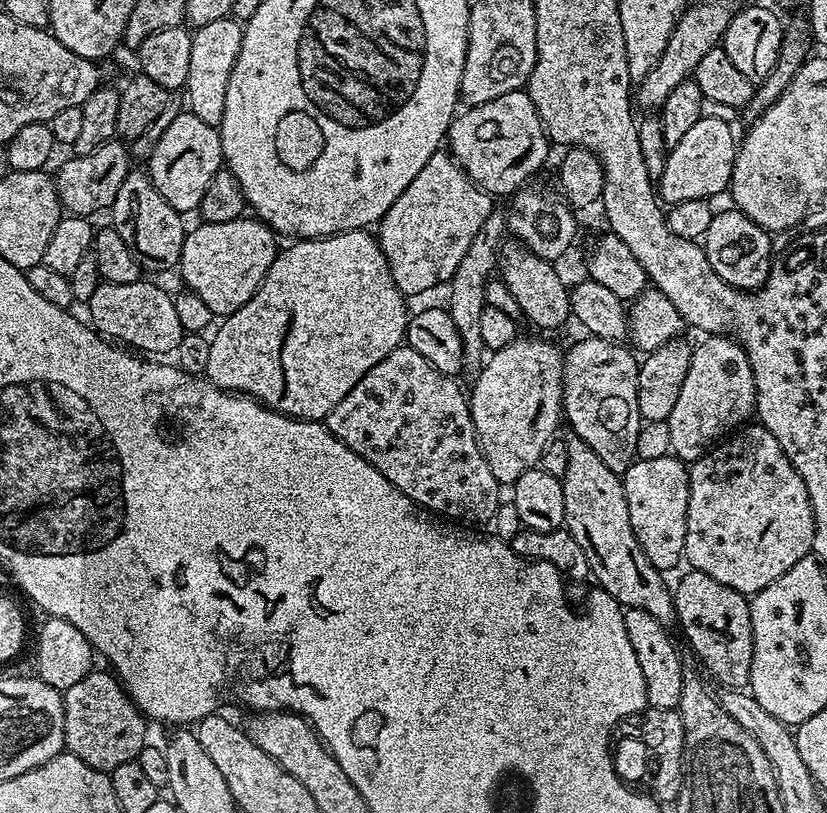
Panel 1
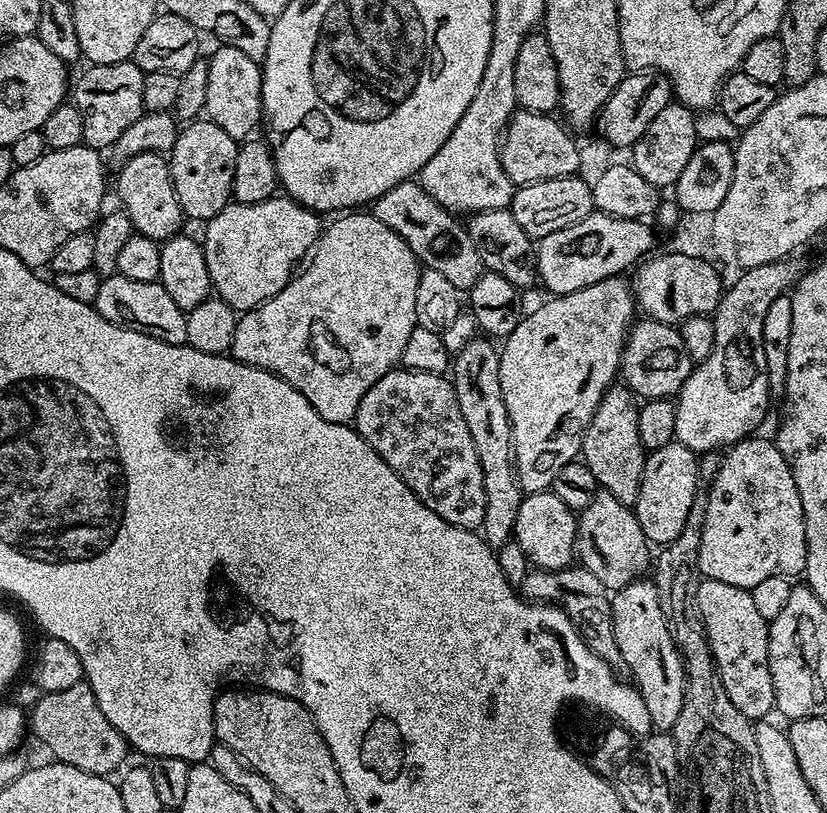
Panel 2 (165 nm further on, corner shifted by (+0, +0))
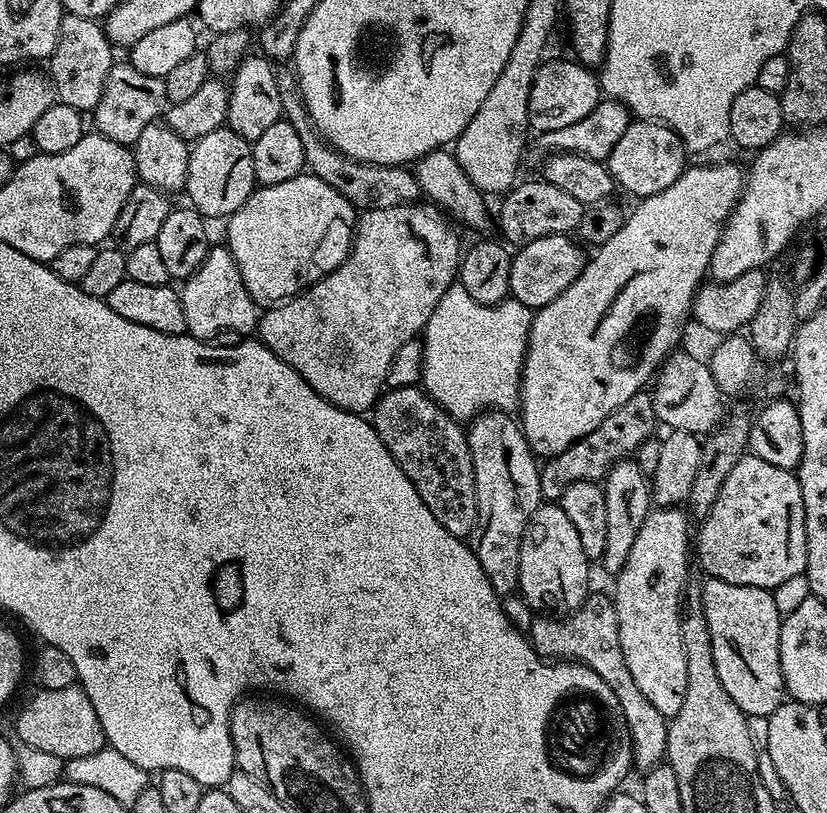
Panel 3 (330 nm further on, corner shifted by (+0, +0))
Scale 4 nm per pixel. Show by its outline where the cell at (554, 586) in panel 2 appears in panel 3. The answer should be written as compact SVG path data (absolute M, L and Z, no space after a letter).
M589 595L577 612L569 612L563 618L557 618L552 614L537 615L526 635L532 641L532 648L540 656L551 658L556 662L585 664L587 668L594 670L594 674L598 674L598 678L602 678L602 682L606 682L610 690L614 690L614 700L624 715L622 724L630 741L632 763L637 769L640 767L640 770L651 770L665 759L668 750L668 720L662 714L658 714L653 704L642 695L642 690L638 690L634 677L630 675L630 669L626 667L626 658L622 654L622 642L618 638L618 614L612 596Z

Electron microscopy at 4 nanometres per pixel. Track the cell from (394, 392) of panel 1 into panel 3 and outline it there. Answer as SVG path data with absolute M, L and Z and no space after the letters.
M417 386L385 391L374 405L370 423L386 450L402 466L406 478L410 478L414 490L418 490L422 502L430 506L430 514L446 526L450 535L471 537L477 519L476 490L468 434L461 421L444 412L423 387Z

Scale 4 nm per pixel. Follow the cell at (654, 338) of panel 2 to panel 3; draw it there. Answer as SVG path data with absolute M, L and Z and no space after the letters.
M683 350L672 352L660 365L654 377L655 384L656 389L651 389L650 392L652 409L657 421L661 425L665 424L665 429L707 434L713 432L720 425L720 421L725 419L725 393L718 390L718 382L714 382L714 374L710 374L703 359L699 360Z

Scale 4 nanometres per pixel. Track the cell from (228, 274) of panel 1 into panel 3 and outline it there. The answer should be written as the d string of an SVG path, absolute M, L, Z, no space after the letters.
M301 174L286 182L257 187L256 191L250 194L250 198L246 198L246 202L242 202L242 206L238 206L238 210L234 210L234 214L227 217L226 247L237 263L250 298L260 306L275 306L300 295L321 279L320 251L324 248L328 231L331 228L351 229L357 219L357 209L353 208L346 198L342 198L342 194L334 190L334 186L326 186L326 182L322 182L322 178L317 176Z

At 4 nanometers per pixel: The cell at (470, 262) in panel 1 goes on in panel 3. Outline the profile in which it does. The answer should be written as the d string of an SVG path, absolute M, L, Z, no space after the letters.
M489 410L481 412L467 425L468 449L472 455L472 469L476 490L476 528L472 535L472 549L479 564L490 578L491 585L501 596L511 595L517 591L520 581L521 540L524 530L533 516L534 510L540 507L541 494L540 469L538 457L524 437L519 419L507 412Z

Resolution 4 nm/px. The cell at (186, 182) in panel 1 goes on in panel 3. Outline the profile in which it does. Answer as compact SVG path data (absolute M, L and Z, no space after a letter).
M225 126L214 130L191 145L184 188L188 192L187 203L201 216L232 216L234 210L238 210L238 206L242 206L242 202L246 202L246 198L250 198L257 187L251 143L243 140L231 128Z

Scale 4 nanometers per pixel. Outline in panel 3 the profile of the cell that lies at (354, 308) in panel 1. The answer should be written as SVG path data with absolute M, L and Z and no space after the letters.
M413 202L399 204L398 206L386 206L385 208L367 209L354 225L356 237L352 240L352 249L349 250L348 257L329 276L327 273L323 278L317 280L311 288L292 297L287 302L269 307L259 317L258 339L260 343L265 344L274 354L278 354L278 358L282 362L286 362L286 366L293 368L328 403L339 408L345 408L347 412L367 413L385 391L390 362L394 362L394 354L398 354L402 342L410 342L423 333L430 314L434 314L434 306L438 306L438 298L442 298L442 294L446 294L446 290L457 279L462 259L462 247L460 248L460 236L455 230L457 231L453 221L431 202Z

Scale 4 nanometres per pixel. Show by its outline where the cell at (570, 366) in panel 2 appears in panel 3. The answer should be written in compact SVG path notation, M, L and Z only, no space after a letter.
M700 164L697 168L692 166L685 167L684 173L674 182L674 186L666 186L653 196L643 197L640 204L631 213L630 211L624 217L624 225L610 238L610 242L599 245L596 252L591 253L590 259L585 263L582 274L554 298L546 306L535 309L528 335L528 349L524 355L524 370L520 377L520 403L518 405L518 419L521 428L524 429L524 437L528 440L529 446L537 457L547 458L562 454L574 442L586 438L590 430L594 430L603 420L622 402L630 402L634 394L645 387L644 383L651 381L655 377L659 367L664 359L672 352L677 351L680 335L684 332L684 323L689 323L692 315L692 300L696 296L696 291L700 289L702 281L709 275L712 266L712 255L714 246L718 246L718 238L722 234L724 225L728 222L728 217L732 215L732 209L736 207L736 201L740 199L741 192L744 191L744 178L746 172L743 167L739 168L736 164Z

